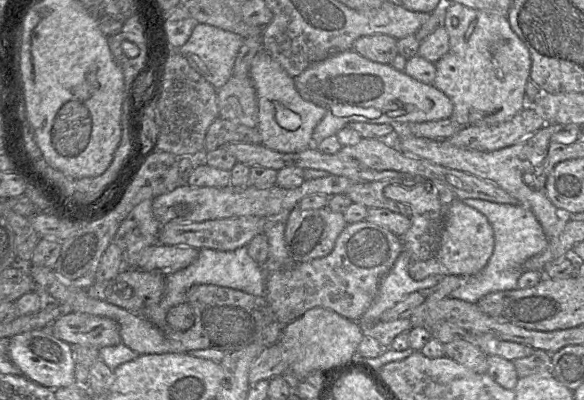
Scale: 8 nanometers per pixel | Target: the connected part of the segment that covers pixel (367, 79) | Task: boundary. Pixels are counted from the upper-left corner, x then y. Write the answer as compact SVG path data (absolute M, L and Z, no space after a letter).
M355 50L334 54L323 61L315 63L294 78L295 86L301 97L326 109L325 116L313 132L315 147L325 138L336 135L339 130L351 122L369 122L374 124L421 123L448 119L453 113L451 99L433 84L422 83L404 71L394 69L390 64L371 61Z

